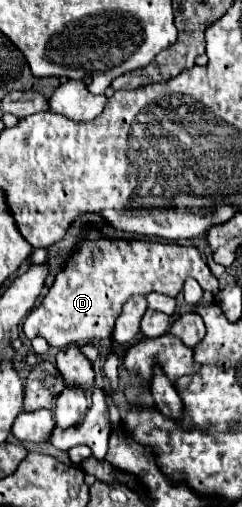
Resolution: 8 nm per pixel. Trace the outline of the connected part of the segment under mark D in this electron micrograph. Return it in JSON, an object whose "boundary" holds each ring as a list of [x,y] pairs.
{"boundary":[[[88,224],[84,228],[84,234],[86,234],[84,240],[80,242],[80,246],[76,246],[70,260],[56,274],[56,280],[48,290],[48,294],[42,298],[40,306],[36,306],[24,320],[22,330],[28,340],[42,336],[56,348],[70,348],[78,344],[88,344],[92,340],[94,342],[102,342],[106,338],[110,340],[114,324],[122,312],[122,306],[128,302],[128,298],[132,298],[134,294],[146,296],[150,292],[176,296],[182,290],[184,280],[190,276],[196,278],[206,292],[212,292],[214,296],[218,294],[218,278],[212,274],[208,264],[202,260],[198,248],[194,246],[162,244],[154,240],[108,240],[100,234],[100,230],[94,224]]]}

